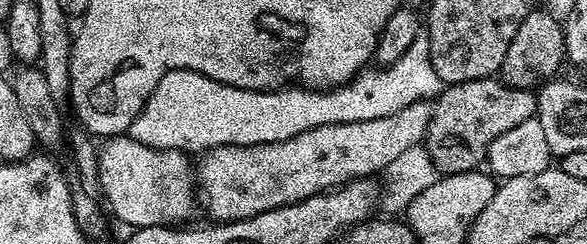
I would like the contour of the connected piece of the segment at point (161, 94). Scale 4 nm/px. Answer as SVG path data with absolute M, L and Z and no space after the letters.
M426 36L412 40L408 52L390 66L367 68L345 86L333 90L312 90L297 84L280 90L238 90L200 72L169 70L150 94L128 134L152 150L209 152L217 146L260 146L295 138L317 126L363 122L395 114L413 102L437 98L443 89L436 68L432 68L430 39Z

